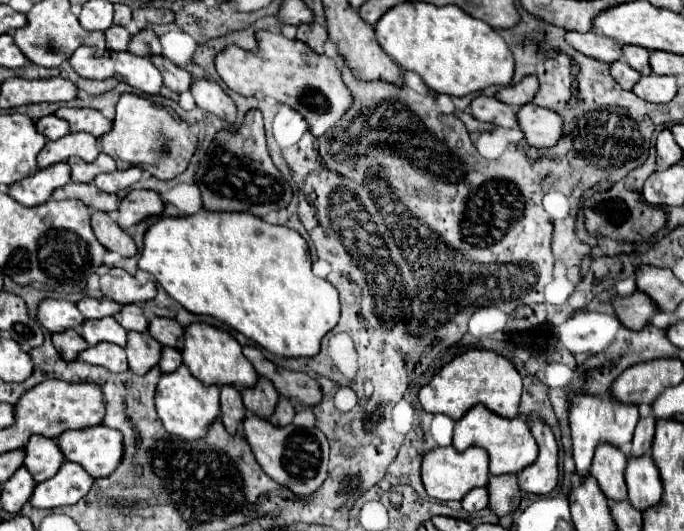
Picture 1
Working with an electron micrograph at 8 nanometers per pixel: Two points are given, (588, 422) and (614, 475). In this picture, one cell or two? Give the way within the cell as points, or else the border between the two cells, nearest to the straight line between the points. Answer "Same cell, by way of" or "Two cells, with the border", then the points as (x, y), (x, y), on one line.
Two cells, with the border (590, 473), (592, 460), (593, 457), (595, 457), (596, 448), (599, 445), (614, 445), (615, 447), (617, 447), (617, 449), (624, 449)

